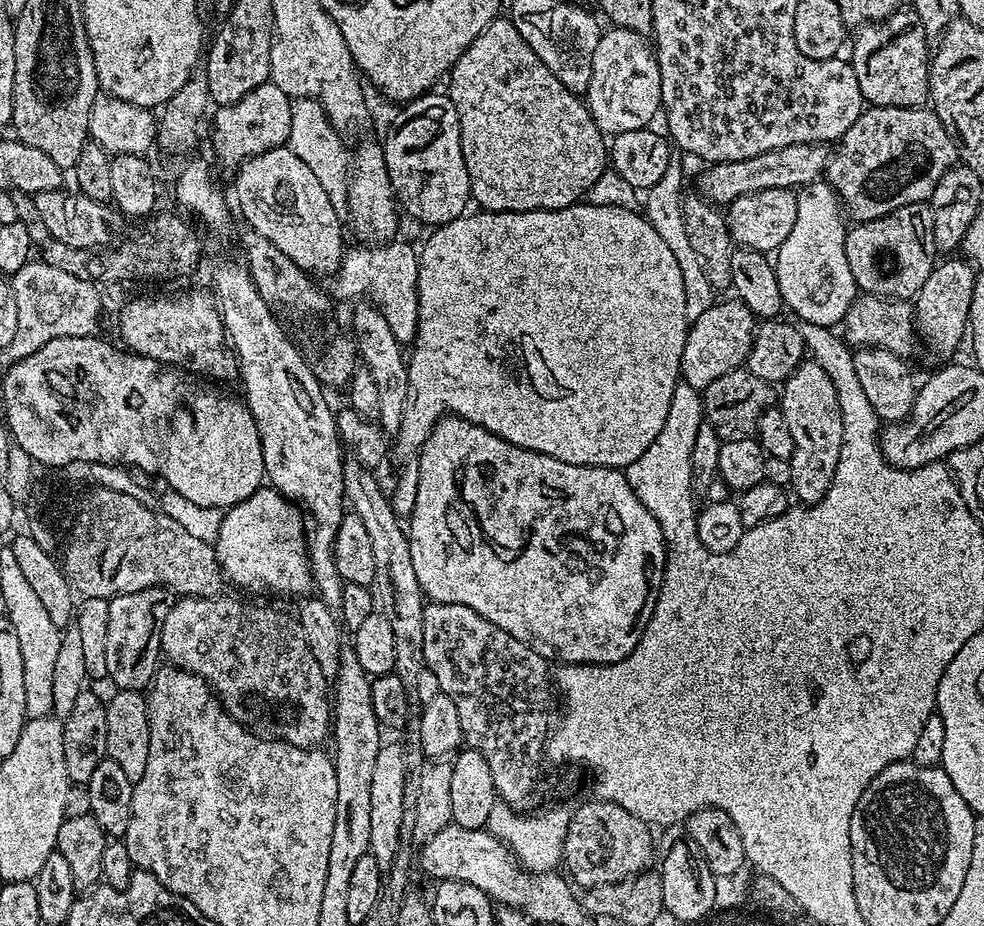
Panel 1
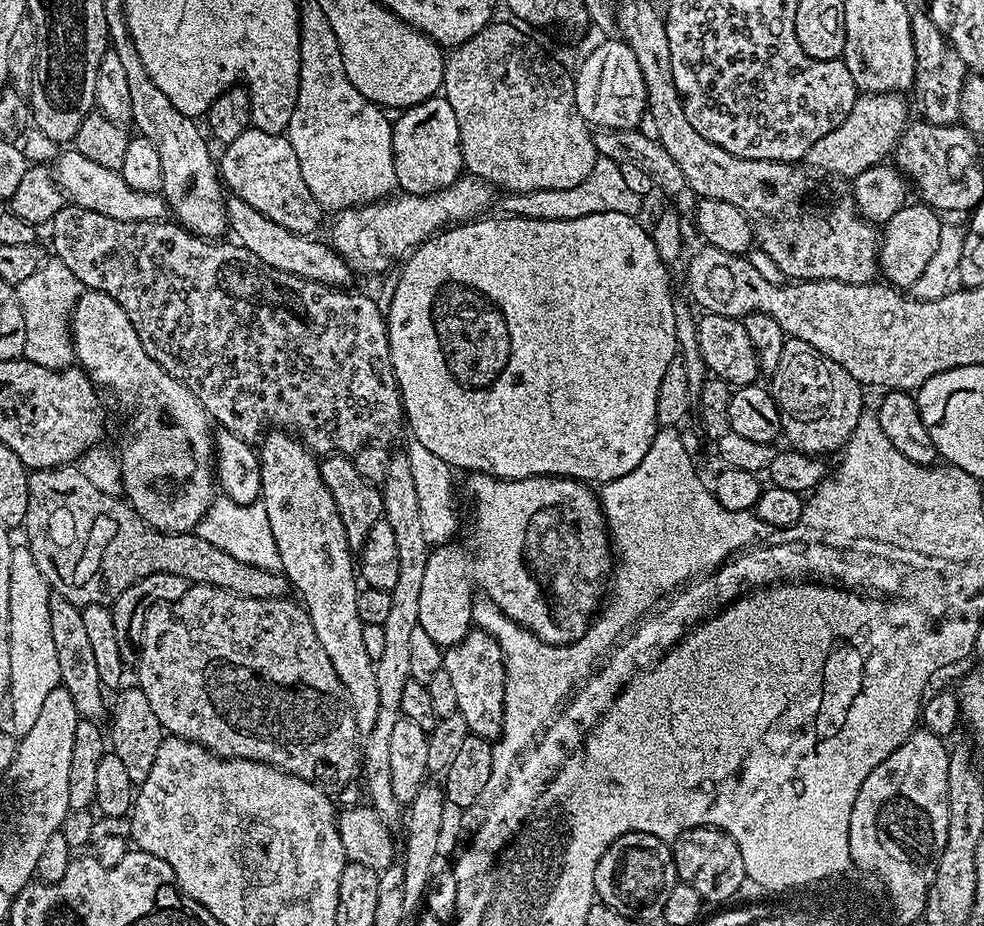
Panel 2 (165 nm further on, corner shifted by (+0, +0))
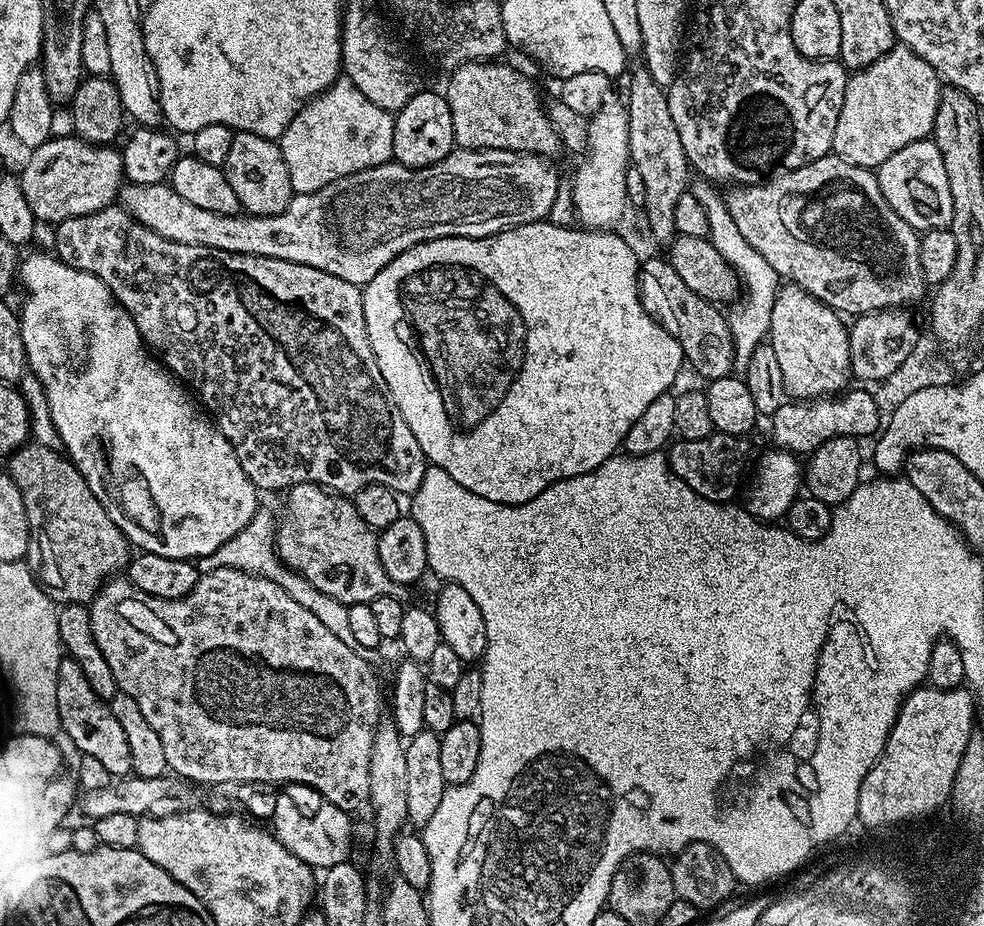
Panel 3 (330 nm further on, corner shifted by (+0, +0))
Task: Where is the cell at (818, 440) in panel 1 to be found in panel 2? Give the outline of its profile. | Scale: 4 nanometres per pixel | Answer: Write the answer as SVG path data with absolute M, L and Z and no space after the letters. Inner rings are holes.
M785 339L778 370L770 377L770 391L780 408L783 439L806 455L839 453L848 443L858 418L866 410L865 389L838 364L806 342Z

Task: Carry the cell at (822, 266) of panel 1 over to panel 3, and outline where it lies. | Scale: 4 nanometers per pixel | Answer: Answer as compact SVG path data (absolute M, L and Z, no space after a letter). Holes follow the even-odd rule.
M925 138L902 146L902 150L892 154L878 169L880 189L890 202L890 206L911 228L923 234L930 230L948 228L953 222L953 199L950 182L947 181L946 165L935 140Z

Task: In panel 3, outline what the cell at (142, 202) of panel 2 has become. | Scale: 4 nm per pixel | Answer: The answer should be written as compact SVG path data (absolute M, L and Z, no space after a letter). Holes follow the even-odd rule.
M462 148L453 150L437 164L425 168L407 168L405 164L389 162L338 178L330 182L330 186L322 186L322 190L293 195L286 210L273 216L214 214L214 210L202 210L186 202L186 198L175 192L168 182L125 183L118 200L139 224L167 240L190 246L210 246L214 250L247 256L269 256L275 260L326 270L326 274L334 274L346 282L363 286L374 278L374 274L378 274L378 270L382 270L382 266L394 262L398 254L410 250L415 244L447 236L496 236L523 224L548 220L555 195L562 185L562 180L556 177L555 170L548 164L551 163L545 157L529 156L527 152Z

